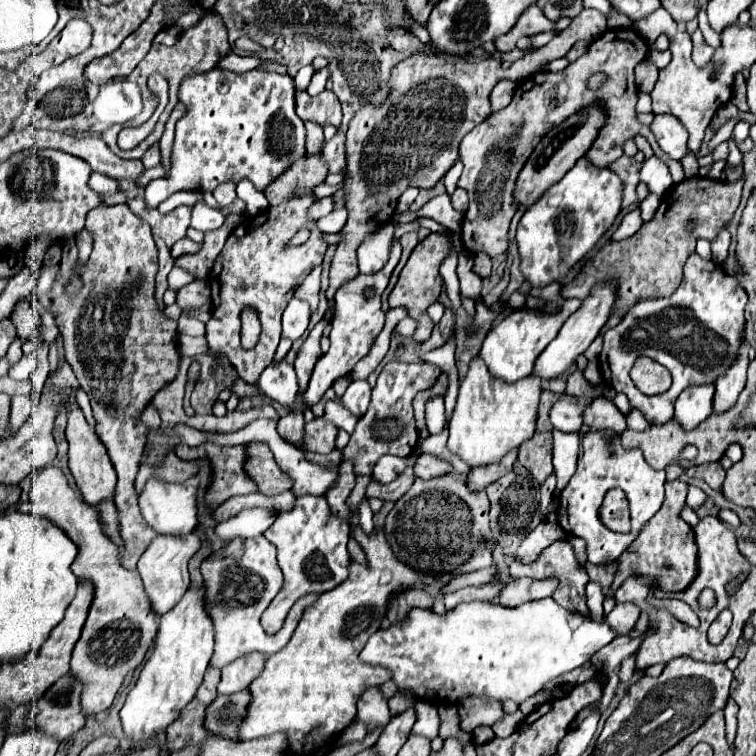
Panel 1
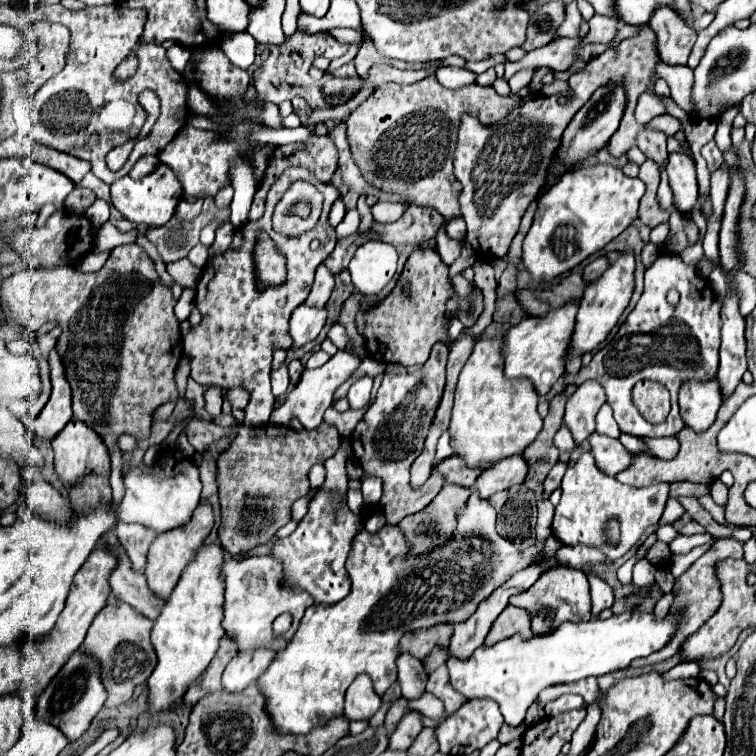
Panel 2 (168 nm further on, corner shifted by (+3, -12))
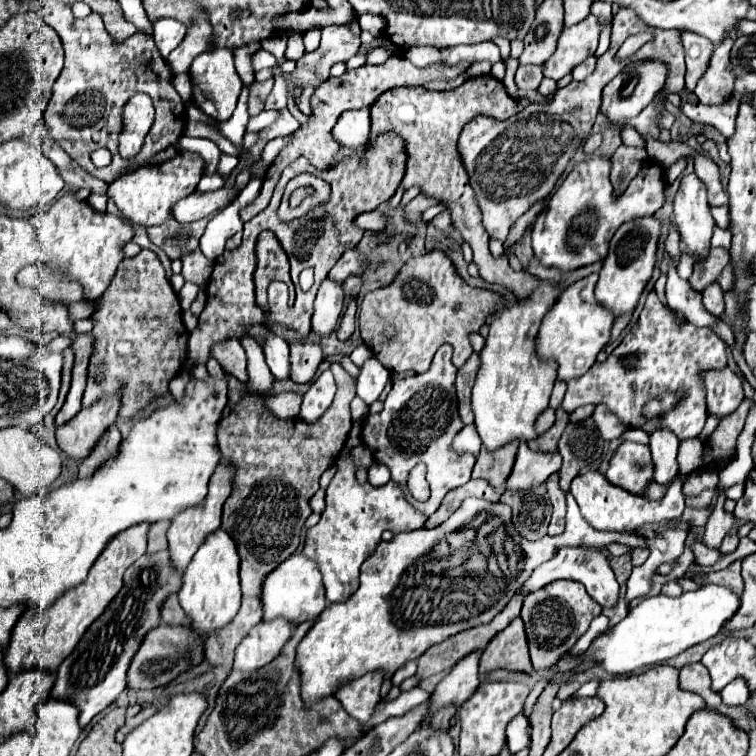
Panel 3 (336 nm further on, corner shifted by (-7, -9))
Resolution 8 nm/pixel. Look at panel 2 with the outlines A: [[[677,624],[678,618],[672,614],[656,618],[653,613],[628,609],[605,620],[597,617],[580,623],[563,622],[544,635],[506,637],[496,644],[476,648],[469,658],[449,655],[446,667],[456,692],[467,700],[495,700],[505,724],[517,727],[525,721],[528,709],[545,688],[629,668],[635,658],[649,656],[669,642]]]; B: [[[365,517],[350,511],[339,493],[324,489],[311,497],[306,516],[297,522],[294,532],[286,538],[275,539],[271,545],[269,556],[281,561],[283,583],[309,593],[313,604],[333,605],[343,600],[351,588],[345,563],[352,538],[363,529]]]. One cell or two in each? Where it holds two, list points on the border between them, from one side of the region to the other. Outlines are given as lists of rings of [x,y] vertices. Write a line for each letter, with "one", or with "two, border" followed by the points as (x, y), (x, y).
A: one
B: one

